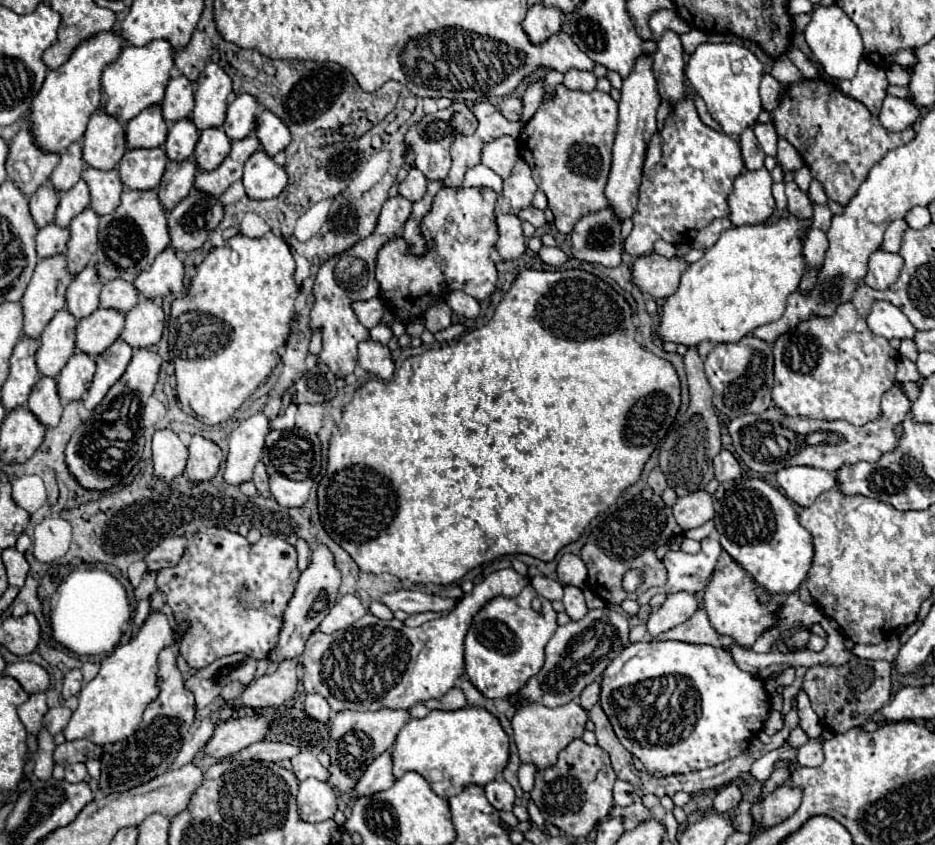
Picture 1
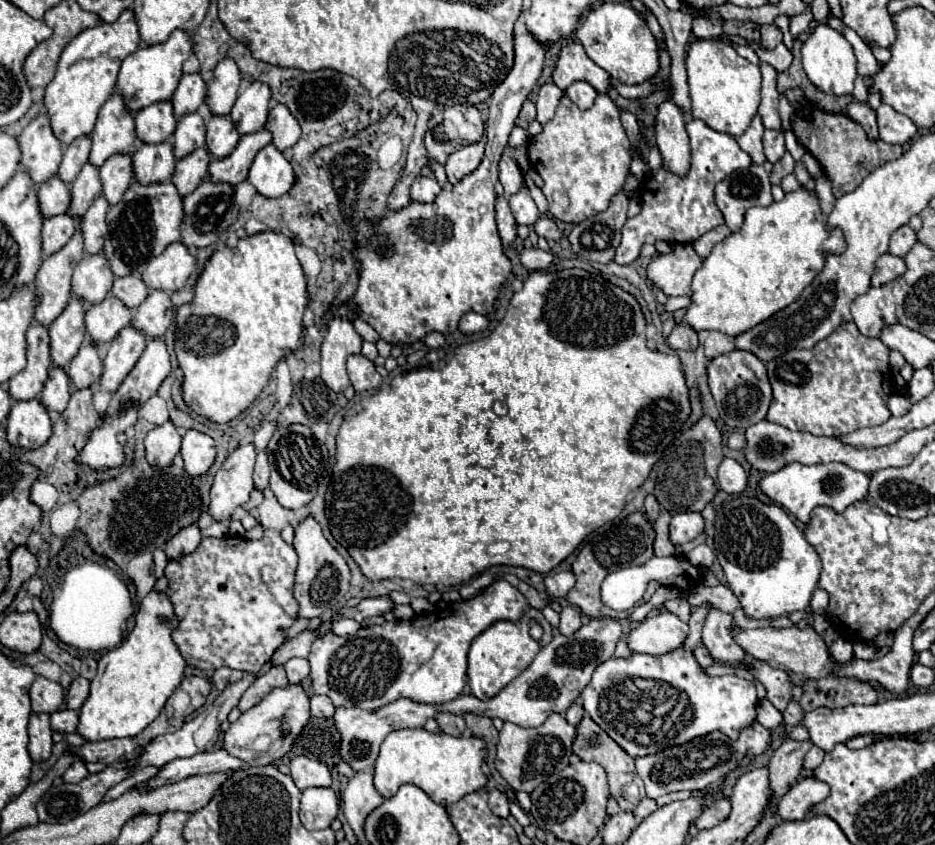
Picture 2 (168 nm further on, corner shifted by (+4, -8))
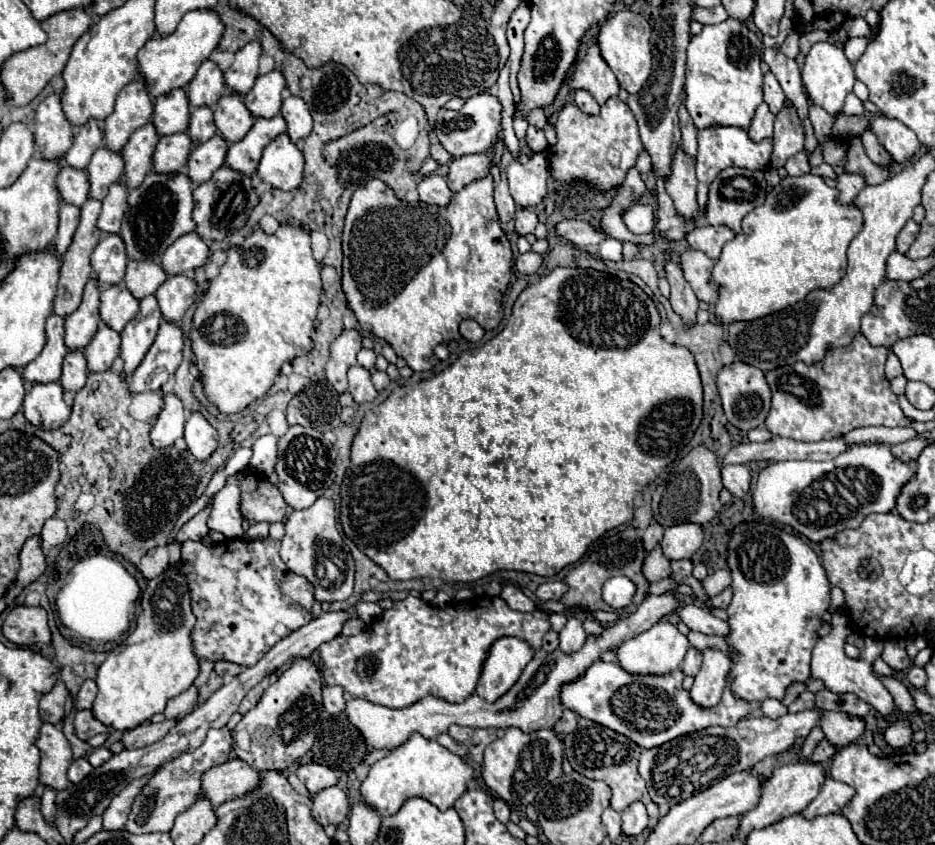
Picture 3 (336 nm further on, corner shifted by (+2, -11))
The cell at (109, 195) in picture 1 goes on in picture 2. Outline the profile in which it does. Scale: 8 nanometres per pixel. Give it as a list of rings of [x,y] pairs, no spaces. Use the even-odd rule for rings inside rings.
[[[115,153],[101,165],[99,173],[101,173],[101,183],[103,183],[103,197],[109,201],[109,205],[117,205],[123,199],[127,185],[135,179],[131,155]]]

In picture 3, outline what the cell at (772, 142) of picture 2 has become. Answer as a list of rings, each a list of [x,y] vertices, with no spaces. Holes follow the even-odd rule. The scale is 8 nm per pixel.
[[[783,108],[775,118],[771,166],[781,168],[791,156],[803,150],[803,126],[795,108]]]

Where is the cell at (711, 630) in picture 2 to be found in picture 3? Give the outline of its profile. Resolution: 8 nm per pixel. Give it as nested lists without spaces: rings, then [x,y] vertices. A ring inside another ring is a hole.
[[[717,648],[703,650],[703,666],[695,676],[695,684],[691,688],[693,702],[703,708],[717,706],[721,700],[721,692],[727,686],[727,676],[731,670],[731,658]]]

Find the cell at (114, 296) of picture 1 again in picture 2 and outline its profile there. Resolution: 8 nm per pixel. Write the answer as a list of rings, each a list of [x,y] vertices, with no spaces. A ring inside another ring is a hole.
[[[131,275],[131,277],[117,277],[111,293],[115,297],[119,297],[129,309],[135,309],[145,301],[149,289],[147,289],[147,285],[143,283],[141,277]]]

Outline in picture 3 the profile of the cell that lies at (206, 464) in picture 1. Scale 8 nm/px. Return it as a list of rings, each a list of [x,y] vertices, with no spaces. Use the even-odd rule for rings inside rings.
[[[193,412],[185,422],[185,442],[195,460],[205,462],[217,450],[217,430],[199,412]]]

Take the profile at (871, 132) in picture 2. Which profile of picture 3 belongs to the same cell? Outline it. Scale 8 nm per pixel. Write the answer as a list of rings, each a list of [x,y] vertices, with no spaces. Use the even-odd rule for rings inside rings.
[[[867,128],[867,130],[861,134],[861,140],[863,140],[863,146],[865,146],[867,156],[869,156],[875,164],[887,164],[887,162],[891,160],[889,152],[883,148],[883,144],[879,142],[879,138],[875,136],[873,130]]]

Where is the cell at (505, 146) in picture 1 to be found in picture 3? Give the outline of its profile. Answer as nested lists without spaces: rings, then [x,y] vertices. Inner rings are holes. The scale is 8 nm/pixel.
[[[537,152],[527,164],[513,162],[505,168],[509,192],[519,208],[535,208],[547,194],[549,164],[545,152]]]

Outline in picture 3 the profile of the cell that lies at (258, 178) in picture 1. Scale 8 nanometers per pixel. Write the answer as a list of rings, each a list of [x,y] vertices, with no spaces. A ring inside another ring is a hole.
[[[287,134],[277,136],[265,150],[257,168],[259,178],[283,192],[291,192],[303,178],[303,156]]]

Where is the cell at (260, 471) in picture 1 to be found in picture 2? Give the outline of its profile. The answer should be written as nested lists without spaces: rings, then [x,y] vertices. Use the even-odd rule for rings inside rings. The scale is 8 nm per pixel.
[[[259,451],[257,453],[257,463],[255,463],[255,473],[253,473],[253,481],[257,489],[263,489],[269,485],[269,461],[267,461],[267,453]]]

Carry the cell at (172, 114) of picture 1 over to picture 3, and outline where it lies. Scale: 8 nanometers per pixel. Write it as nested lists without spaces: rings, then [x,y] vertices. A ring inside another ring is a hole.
[[[205,60],[195,78],[189,82],[187,88],[187,98],[191,106],[211,106],[215,104],[221,94],[225,92],[225,82],[223,82],[223,74],[217,68],[215,62]]]

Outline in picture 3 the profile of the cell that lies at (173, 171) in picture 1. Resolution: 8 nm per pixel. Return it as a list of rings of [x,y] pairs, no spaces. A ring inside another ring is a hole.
[[[215,134],[205,144],[195,146],[191,150],[189,162],[187,162],[187,176],[191,178],[191,182],[193,184],[207,182],[213,176],[213,172],[223,166],[227,148],[229,148],[229,144],[219,134]]]

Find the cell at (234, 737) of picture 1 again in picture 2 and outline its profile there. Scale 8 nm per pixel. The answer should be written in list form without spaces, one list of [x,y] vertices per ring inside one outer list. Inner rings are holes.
[[[289,683],[287,687],[271,689],[271,693],[267,693],[267,697],[263,697],[259,705],[241,713],[241,717],[231,723],[223,737],[223,749],[227,749],[233,757],[243,759],[247,765],[267,765],[273,759],[283,759],[291,751],[295,737],[299,737],[309,717],[309,695],[305,693],[301,683]],[[257,755],[261,757],[261,763],[255,761]]]

